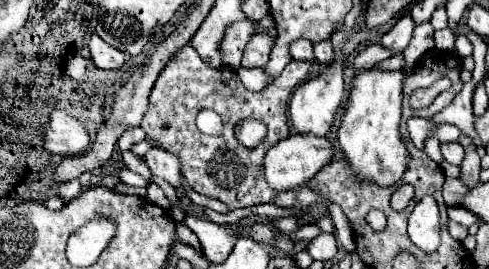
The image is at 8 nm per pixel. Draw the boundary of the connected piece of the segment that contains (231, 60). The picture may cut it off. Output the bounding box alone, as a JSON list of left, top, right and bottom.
[221,19,255,69]

